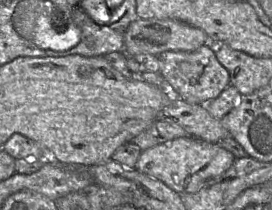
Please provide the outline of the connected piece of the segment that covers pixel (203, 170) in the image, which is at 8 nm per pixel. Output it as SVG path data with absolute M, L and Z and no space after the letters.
M193 136L180 137L141 152L136 169L164 182L177 193L198 193L205 183L228 170L235 156L218 143L211 143Z

